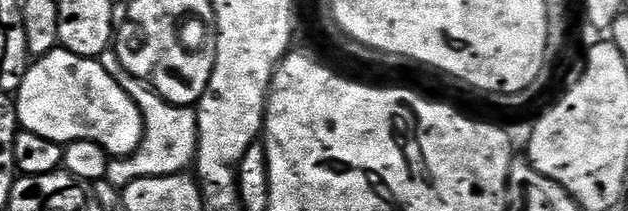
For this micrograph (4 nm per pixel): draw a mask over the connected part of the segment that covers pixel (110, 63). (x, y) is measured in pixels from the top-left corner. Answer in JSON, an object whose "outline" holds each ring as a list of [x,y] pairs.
{"outline":[[[114,48],[107,49],[97,60],[121,88],[125,95],[137,103],[143,116],[143,138],[135,153],[127,157],[111,159],[107,162],[106,180],[116,187],[125,187],[131,181],[146,177],[164,177],[174,173],[188,172],[195,164],[195,154],[199,151],[199,114],[194,108],[169,103],[161,94],[148,87],[141,79],[129,75],[125,67],[121,67],[121,59],[117,59]]]}

